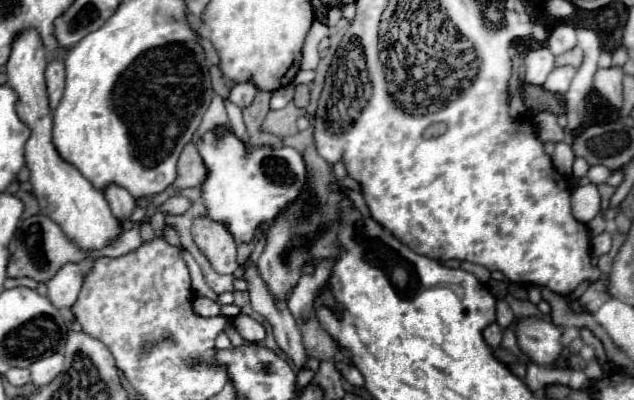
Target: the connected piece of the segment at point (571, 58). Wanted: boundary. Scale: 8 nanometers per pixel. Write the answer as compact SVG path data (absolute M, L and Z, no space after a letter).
M574 47L562 55L556 57L556 65L574 65L574 67L580 67L582 63L582 49L580 47Z

